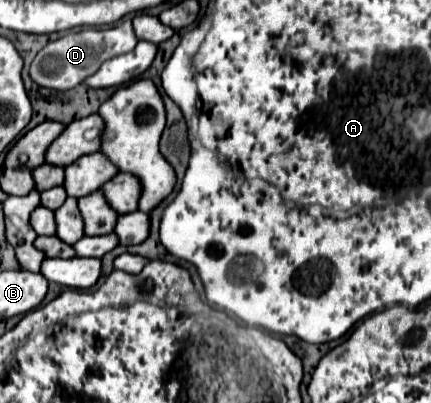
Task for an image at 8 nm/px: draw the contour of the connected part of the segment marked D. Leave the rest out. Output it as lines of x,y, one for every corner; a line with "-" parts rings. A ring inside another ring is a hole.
123,20
119,22
115,28
103,28
103,30
97,30
97,28
89,28
89,30
81,30
81,32
69,32
53,42
49,42
37,56
35,60
31,62
31,68
29,68
29,74
33,78
35,84
43,86
43,88
51,88
51,90
71,90
75,88
77,84
83,82
85,76
89,74
95,74
101,66
101,62
113,58
113,56
119,56
119,54
125,54
129,50
133,50
133,46
137,44
137,36
133,34
133,28
131,28
131,20
-
53,56
55,58
55,72
51,74
45,74
41,64
45,58

